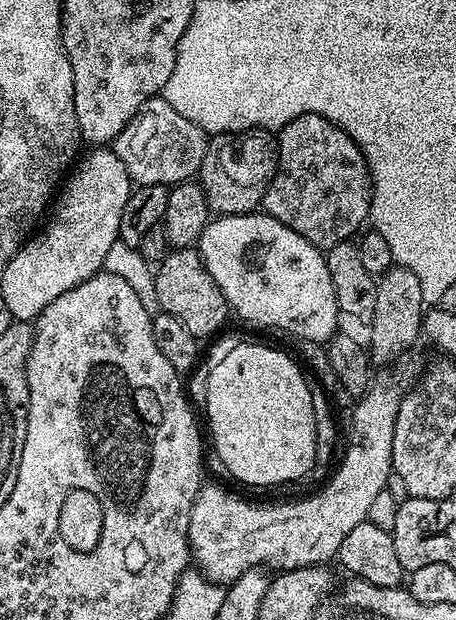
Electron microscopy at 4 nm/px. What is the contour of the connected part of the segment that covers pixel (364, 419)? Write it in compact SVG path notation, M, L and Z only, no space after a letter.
M383 376L374 381L371 387L367 389L366 394L358 397L354 401L355 409L351 412L351 440L347 448L347 453L343 456L343 461L339 464L339 469L331 476L331 481L324 486L320 492L315 492L312 496L307 496L304 500L287 500L284 504L250 504L247 500L242 500L235 492L230 492L227 488L222 488L219 484L210 484L210 482L204 483L200 487L199 493L195 496L195 501L191 507L191 517L189 518L189 526L187 527L187 542L191 546L191 554L196 564L198 571L202 572L205 579L211 581L212 584L220 586L229 586L237 578L241 578L241 574L258 569L262 566L264 569L275 568L271 570L286 570L288 568L314 568L316 566L326 565L326 560L334 561L339 555L339 547L341 542L349 535L349 530L353 530L353 526L364 523L369 514L369 505L376 500L377 494L381 494L381 490L388 487L389 481L392 479L393 473L391 471L391 459L393 458L393 430L395 429L395 423L397 422L397 414L399 413L399 407L403 401L405 395L405 387L395 376Z

